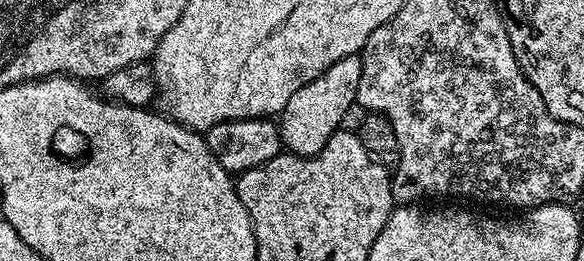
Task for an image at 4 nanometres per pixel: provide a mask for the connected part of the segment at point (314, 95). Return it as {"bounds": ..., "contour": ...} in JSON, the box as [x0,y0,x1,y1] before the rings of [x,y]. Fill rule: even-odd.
{"bounds":[279,54,360,155],"contour":[[[360,54],[343,57],[343,61],[335,61],[331,69],[315,77],[315,81],[303,85],[299,93],[291,93],[291,101],[287,101],[279,116],[281,146],[286,152],[294,155],[317,155],[323,145],[327,145],[327,141],[331,141],[331,137],[342,130],[343,113],[352,103],[357,102],[360,72]]]}

